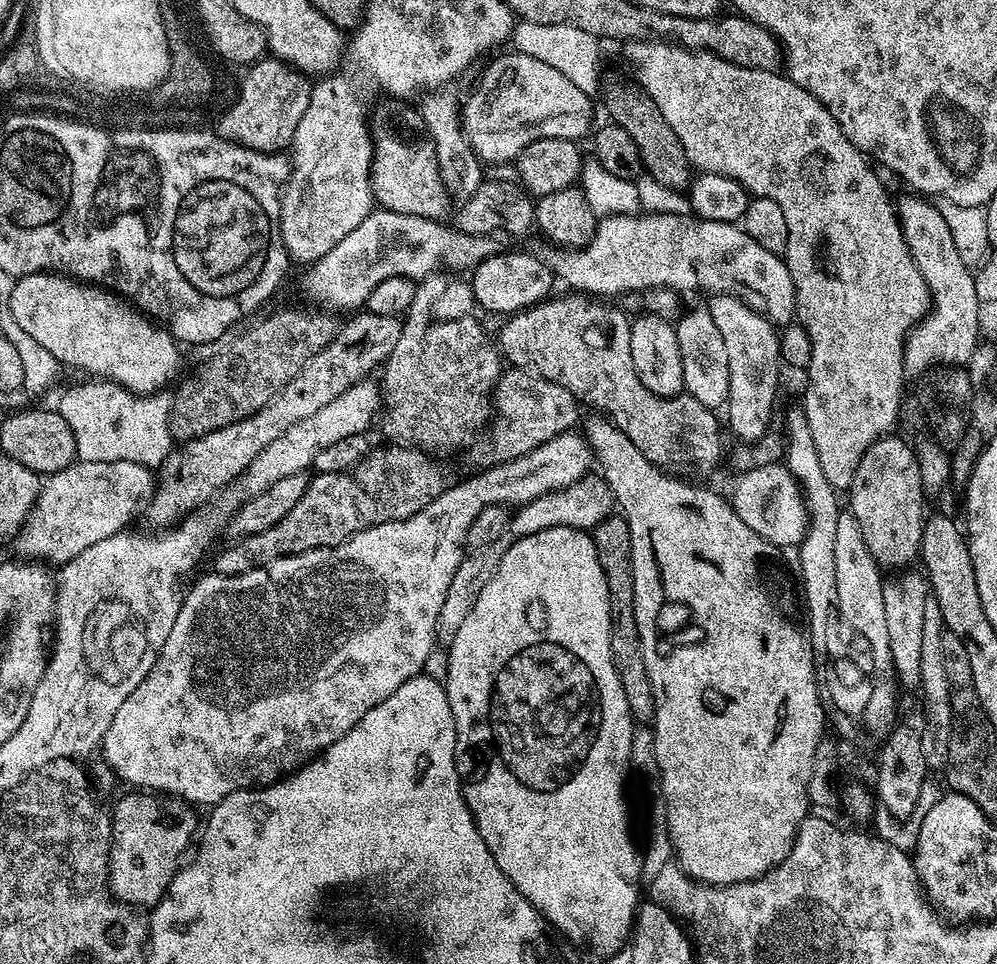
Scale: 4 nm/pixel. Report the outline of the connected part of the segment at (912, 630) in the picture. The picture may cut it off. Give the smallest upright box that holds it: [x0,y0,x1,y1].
[882,570,929,690]

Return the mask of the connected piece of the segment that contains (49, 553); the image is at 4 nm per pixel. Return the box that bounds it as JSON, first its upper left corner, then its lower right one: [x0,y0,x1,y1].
[14,459,157,566]

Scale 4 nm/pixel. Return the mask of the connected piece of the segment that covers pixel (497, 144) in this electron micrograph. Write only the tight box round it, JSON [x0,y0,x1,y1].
[462,51,593,165]

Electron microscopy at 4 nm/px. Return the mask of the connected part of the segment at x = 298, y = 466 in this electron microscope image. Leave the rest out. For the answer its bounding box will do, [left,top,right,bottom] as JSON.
[242,378,382,496]

